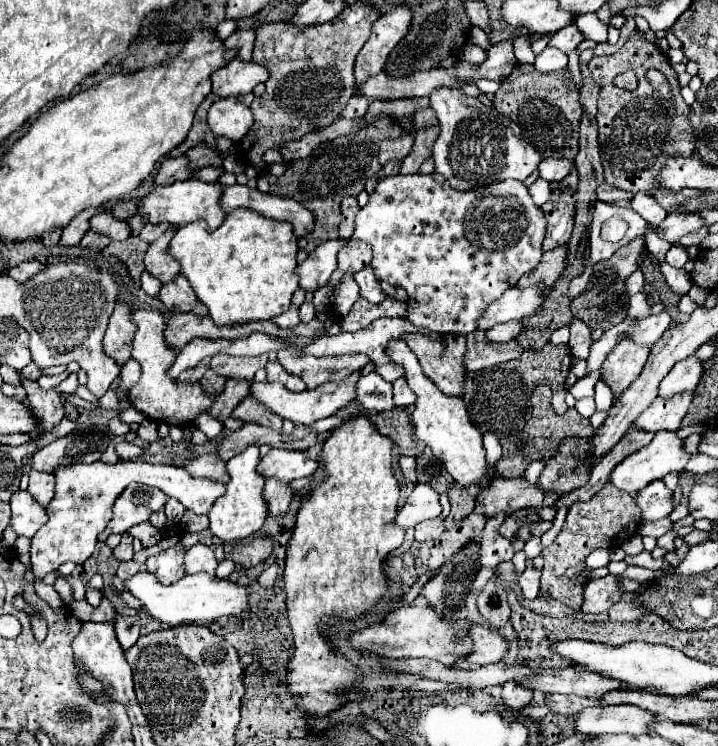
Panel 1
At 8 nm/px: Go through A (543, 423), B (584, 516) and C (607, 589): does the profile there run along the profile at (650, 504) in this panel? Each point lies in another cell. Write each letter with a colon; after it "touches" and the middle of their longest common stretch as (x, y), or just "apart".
A: apart
B: touches (638, 508)
C: apart

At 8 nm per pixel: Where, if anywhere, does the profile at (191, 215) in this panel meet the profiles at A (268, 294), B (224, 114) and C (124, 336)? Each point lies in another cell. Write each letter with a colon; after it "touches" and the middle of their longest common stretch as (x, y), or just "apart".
A: touches (205, 223)
B: apart
C: apart

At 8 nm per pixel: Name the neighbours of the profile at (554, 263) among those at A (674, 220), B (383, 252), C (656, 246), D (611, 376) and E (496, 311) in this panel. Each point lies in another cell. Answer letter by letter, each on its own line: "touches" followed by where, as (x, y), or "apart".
A: apart
B: touches (530, 269)
C: apart
D: apart
E: touches (533, 285)

